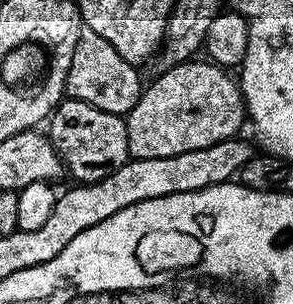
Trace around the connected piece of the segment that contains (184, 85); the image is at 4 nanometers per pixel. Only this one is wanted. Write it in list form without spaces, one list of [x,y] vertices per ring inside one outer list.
[[[190,60],[181,62],[175,68],[160,71],[153,83],[146,85],[141,92],[140,100],[131,108],[125,118],[129,152],[134,159],[162,158],[163,156],[179,156],[187,152],[195,152],[199,148],[207,148],[219,144],[223,140],[234,137],[247,118],[245,100],[238,79],[233,78],[228,69],[216,66],[208,60]]]

